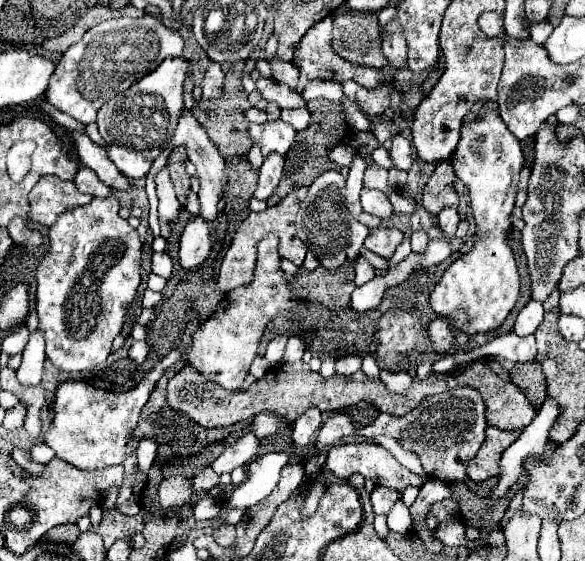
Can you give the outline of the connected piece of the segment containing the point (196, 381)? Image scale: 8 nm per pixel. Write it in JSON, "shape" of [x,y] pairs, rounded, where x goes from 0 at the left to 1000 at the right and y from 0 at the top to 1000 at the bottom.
{"shape":[[[511,643],[504,651],[484,647],[484,654],[460,658],[443,679],[436,679],[419,697],[388,697],[378,686],[347,672],[337,658],[330,658],[323,651],[289,679],[285,718],[299,733],[316,736],[316,740],[323,740],[323,747],[361,765],[361,761],[391,761],[398,754],[432,747],[436,740],[443,740],[450,733],[463,733],[463,736],[484,743],[491,754],[501,754],[508,743],[515,743],[532,725],[542,725],[549,733],[579,733],[579,729],[607,722],[621,711],[631,718],[641,718],[641,725],[648,733],[658,733],[675,743],[689,743],[699,733],[706,733],[726,708],[744,704],[744,701],[750,701],[750,668],[733,672],[733,679],[706,679],[706,690],[692,704],[668,704],[651,679],[631,676],[621,661],[610,661],[607,668],[597,668],[597,672],[573,668],[566,676],[552,676],[545,665],[528,661],[528,654],[518,643]]]}

